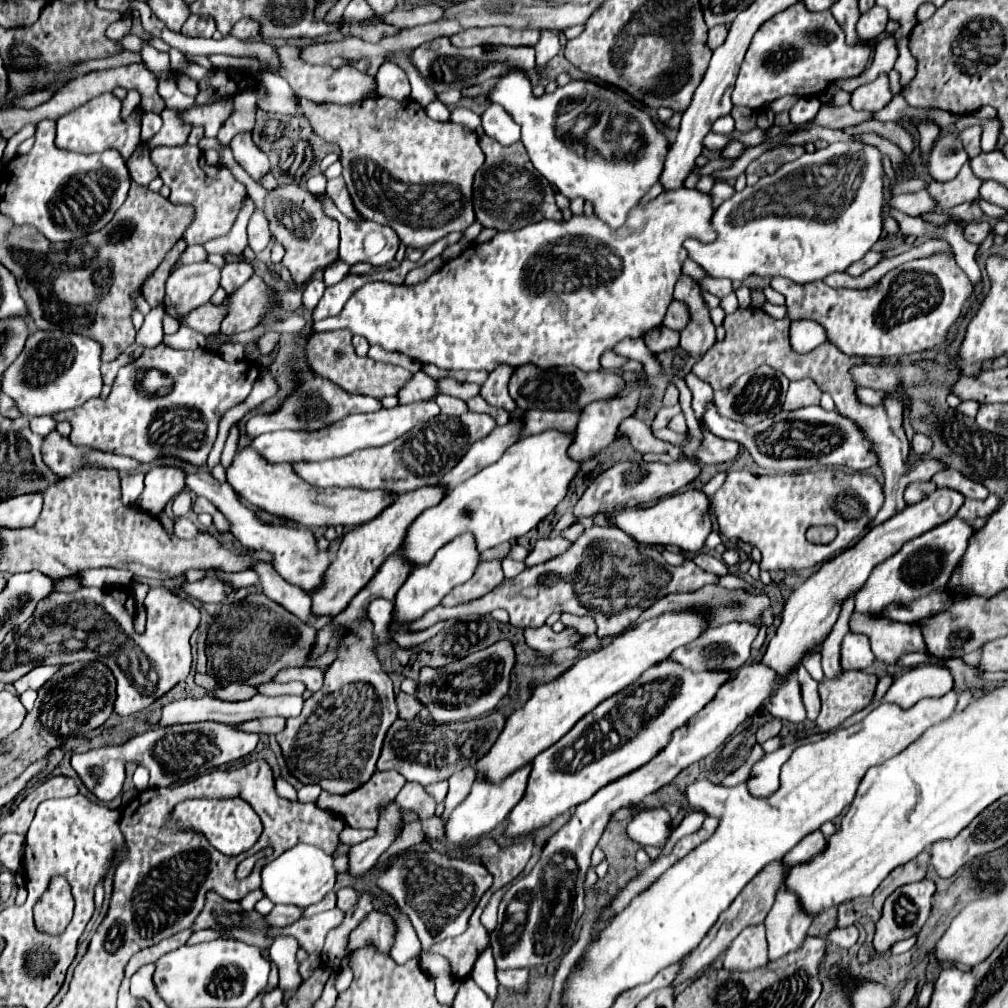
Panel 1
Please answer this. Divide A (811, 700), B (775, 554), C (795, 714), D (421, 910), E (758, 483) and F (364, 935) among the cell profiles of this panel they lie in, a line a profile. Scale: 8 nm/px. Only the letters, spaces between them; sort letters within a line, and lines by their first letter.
A
B E
C
D
F

